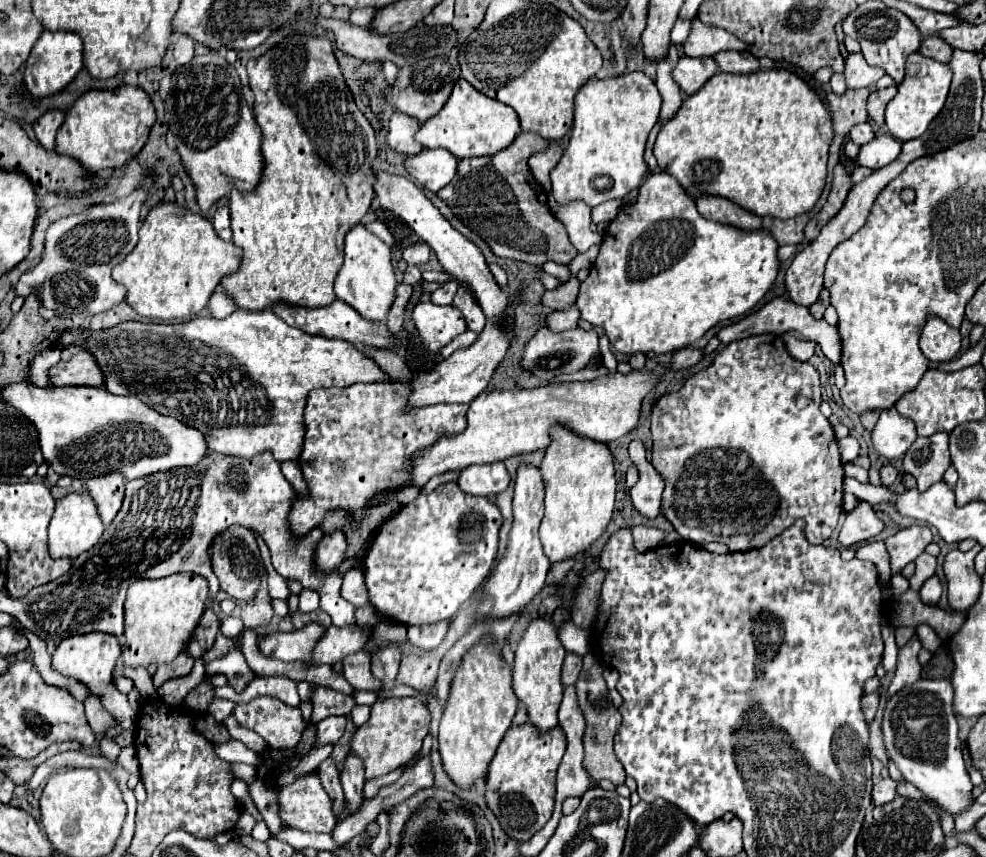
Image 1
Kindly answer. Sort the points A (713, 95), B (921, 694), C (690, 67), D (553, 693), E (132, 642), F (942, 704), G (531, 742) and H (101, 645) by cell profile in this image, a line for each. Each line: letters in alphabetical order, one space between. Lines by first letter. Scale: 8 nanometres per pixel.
A
B F
C
D
E
G
H

